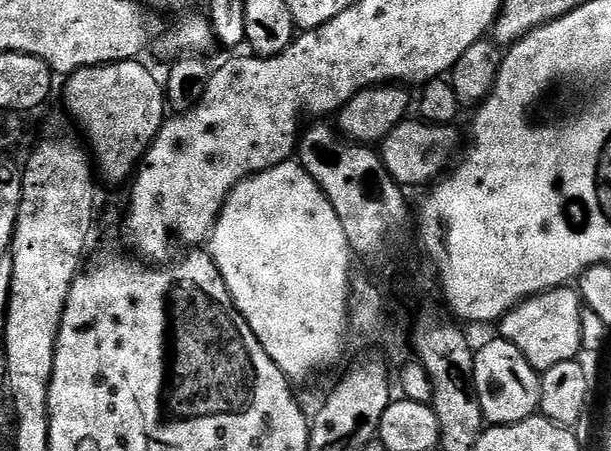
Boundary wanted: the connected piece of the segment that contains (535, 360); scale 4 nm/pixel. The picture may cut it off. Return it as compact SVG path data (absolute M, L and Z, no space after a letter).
M561 288L559 290L548 290L545 294L536 294L533 298L525 298L518 303L514 309L501 318L498 323L499 337L505 338L538 372L543 372L554 368L554 364L563 362L574 362L582 354L582 303L580 301L580 291L576 288Z

